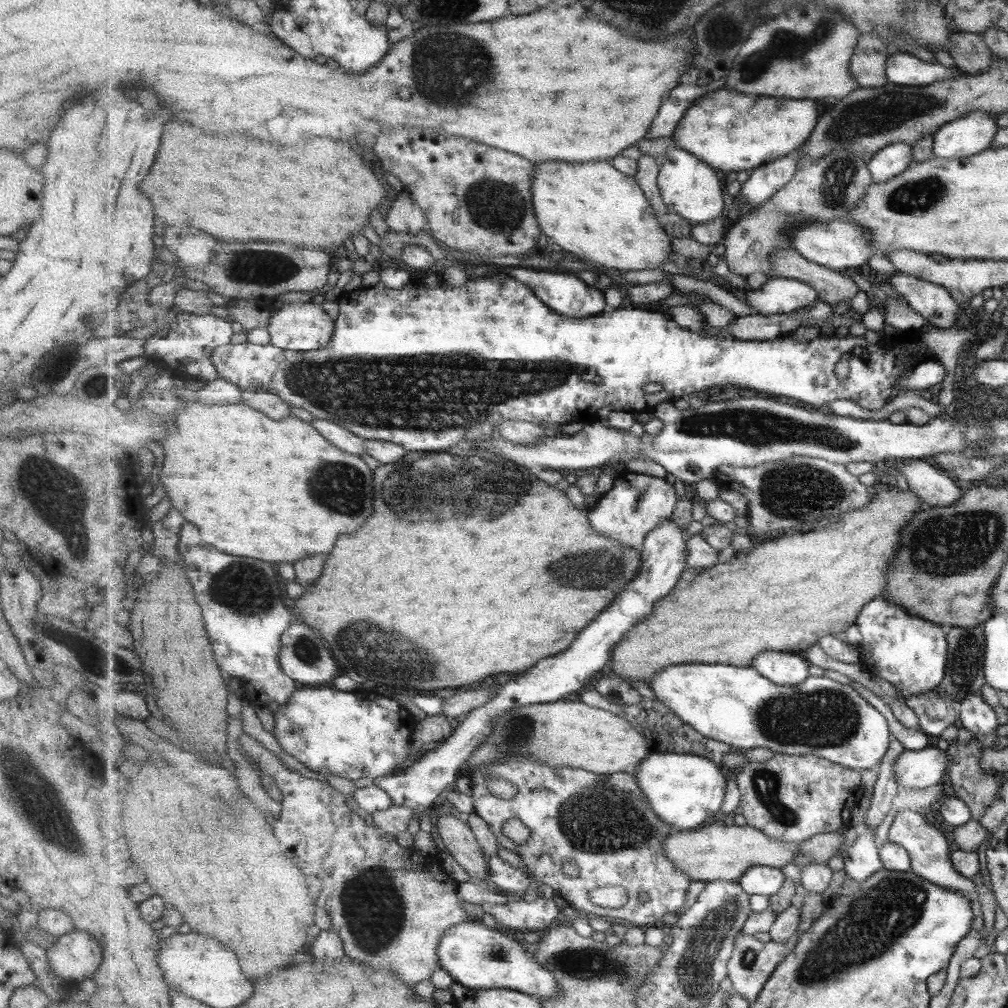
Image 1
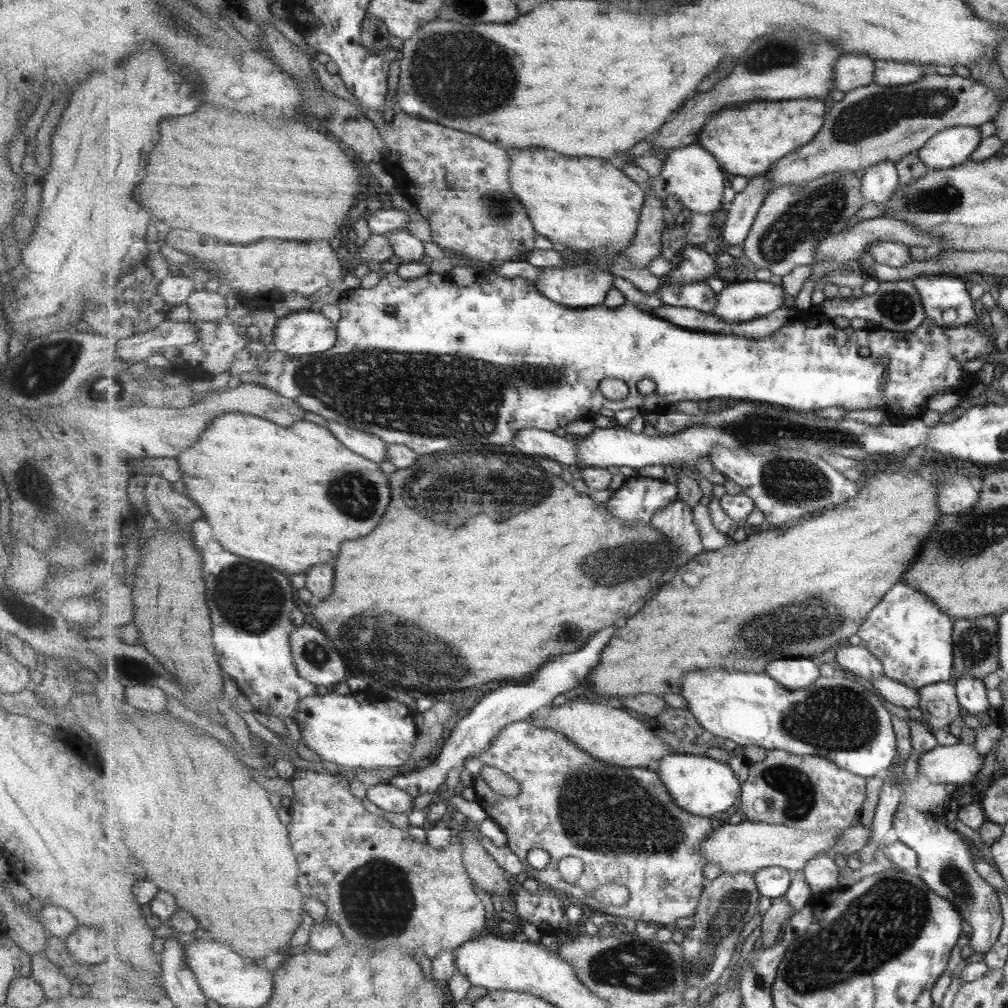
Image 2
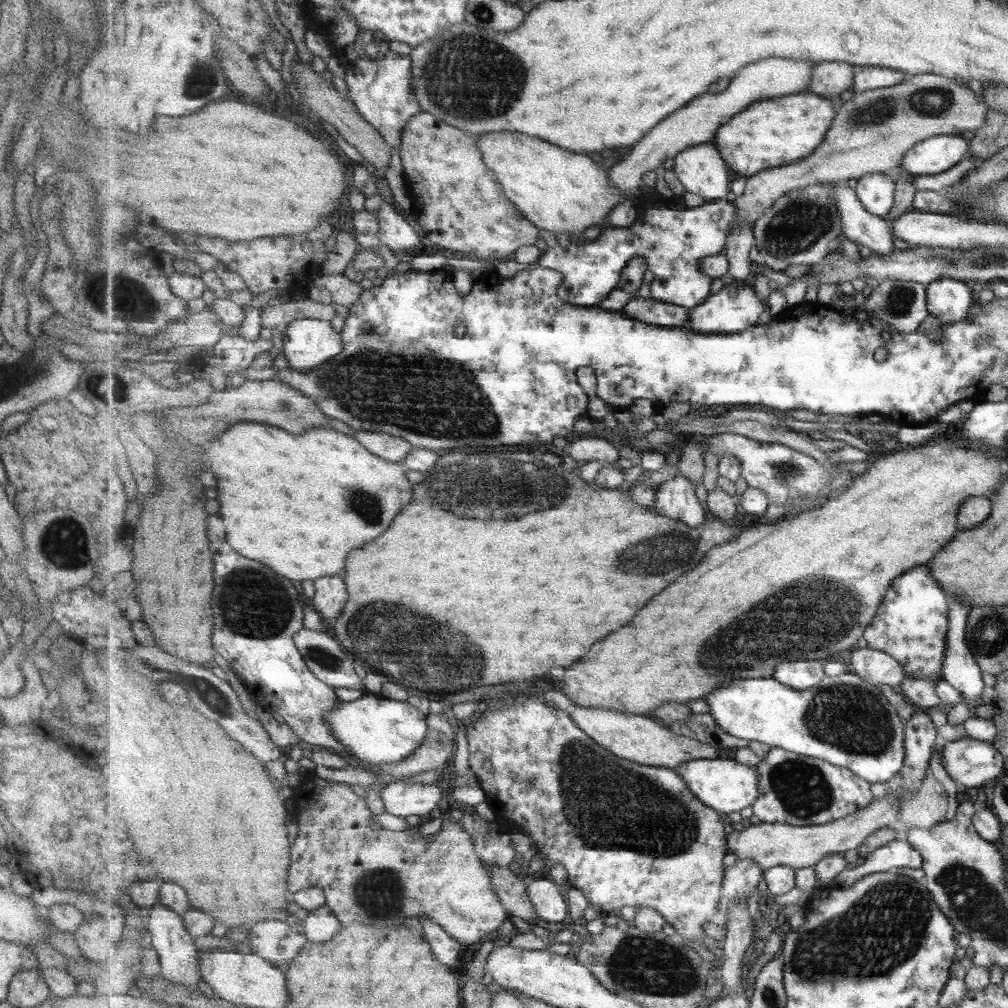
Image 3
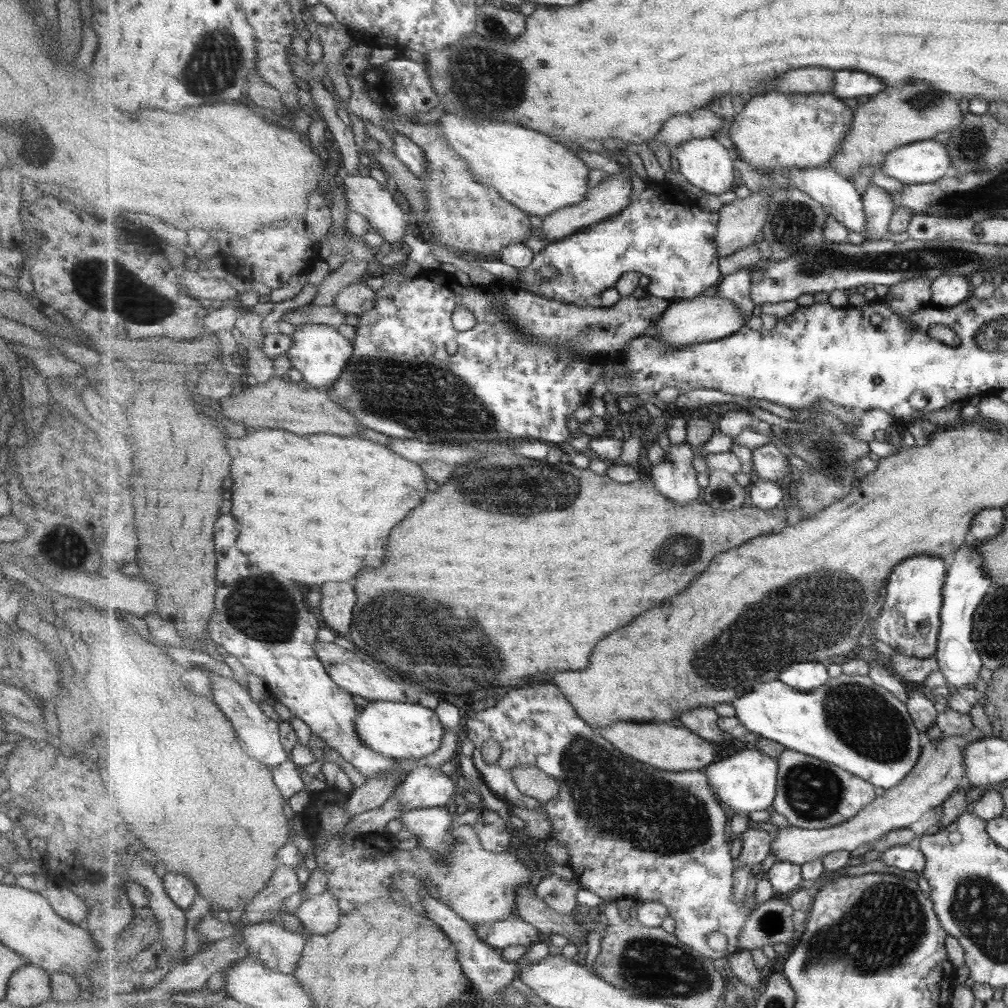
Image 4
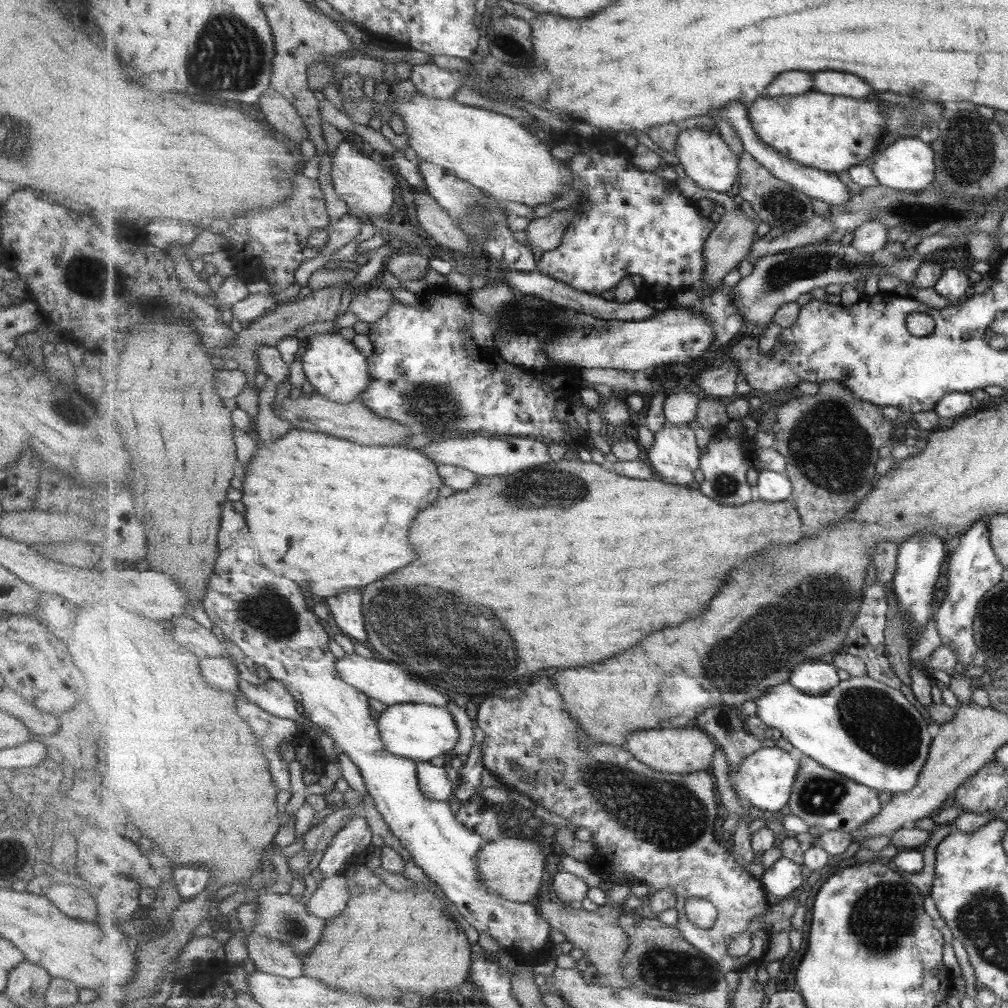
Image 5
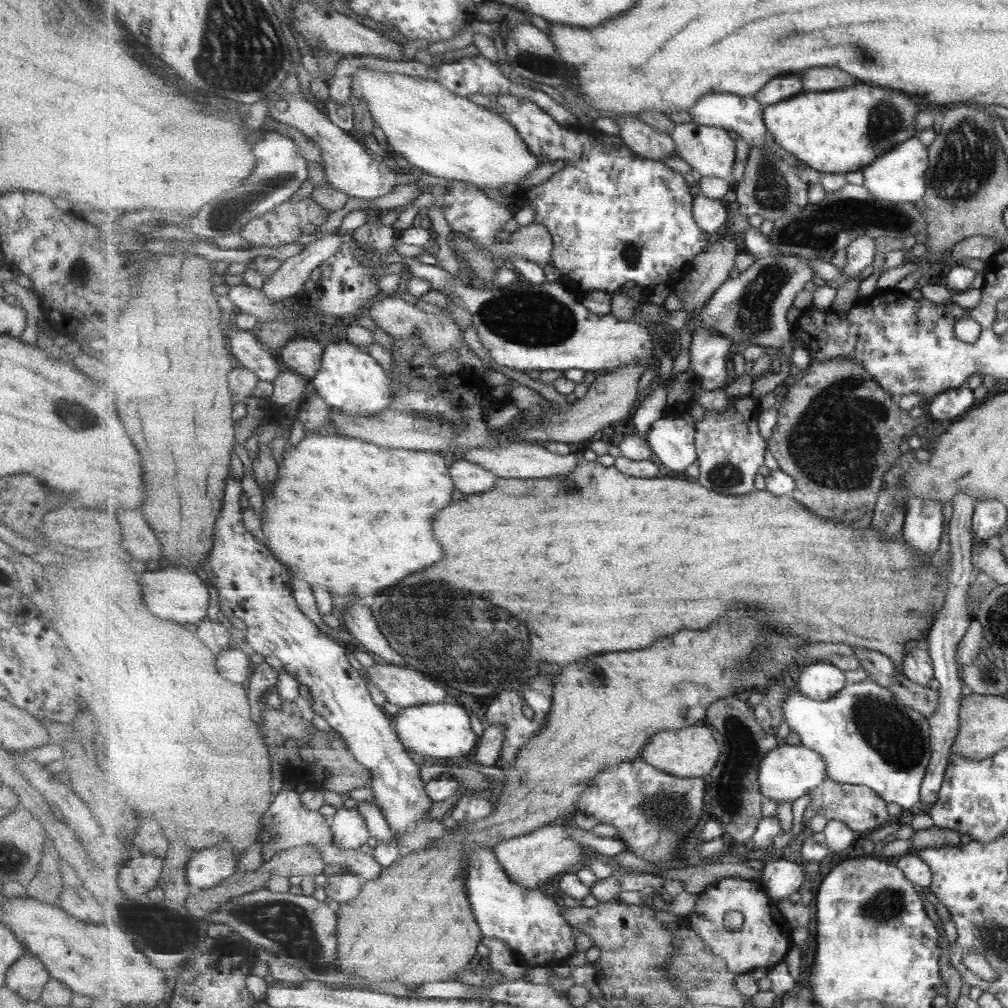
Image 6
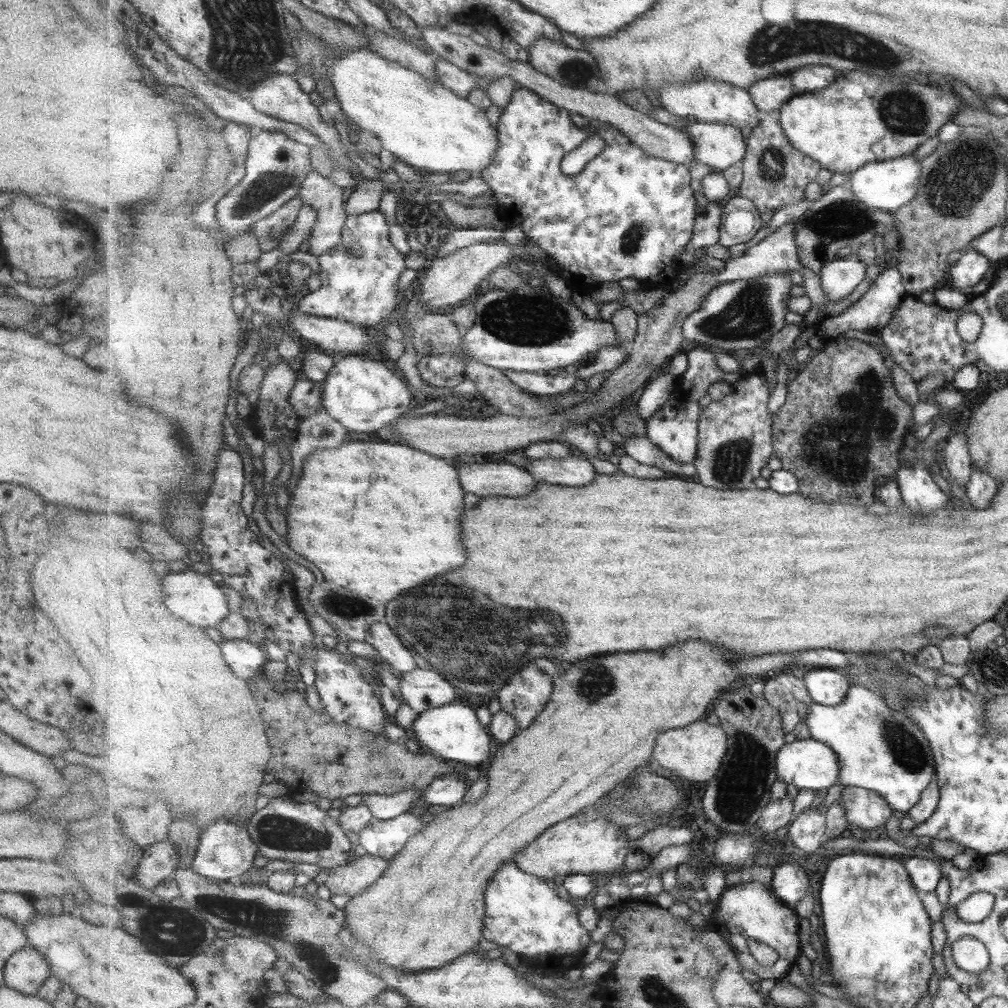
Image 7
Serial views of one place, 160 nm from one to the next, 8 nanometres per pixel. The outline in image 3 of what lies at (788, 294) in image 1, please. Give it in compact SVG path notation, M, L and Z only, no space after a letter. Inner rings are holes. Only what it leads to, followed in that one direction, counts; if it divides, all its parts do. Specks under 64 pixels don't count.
M733 282L723 286L720 291L710 297L697 308L690 311L690 324L685 330L699 334L737 334L757 325L761 314L767 309L766 300L757 296L751 285Z

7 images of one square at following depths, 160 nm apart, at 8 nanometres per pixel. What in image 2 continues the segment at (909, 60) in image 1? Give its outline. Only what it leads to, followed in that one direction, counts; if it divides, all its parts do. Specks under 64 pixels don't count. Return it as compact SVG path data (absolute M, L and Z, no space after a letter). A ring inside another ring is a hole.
M876 60L875 83L885 86L911 84L928 73L925 67L913 63Z

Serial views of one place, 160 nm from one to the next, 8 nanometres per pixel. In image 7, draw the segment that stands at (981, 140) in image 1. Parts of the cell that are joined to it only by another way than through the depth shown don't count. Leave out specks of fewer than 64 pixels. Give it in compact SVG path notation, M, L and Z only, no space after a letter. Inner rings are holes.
M911 154L893 160L865 164L858 172L851 174L848 187L855 192L859 201L869 208L895 213L915 201L916 193L919 191L920 173L920 162Z

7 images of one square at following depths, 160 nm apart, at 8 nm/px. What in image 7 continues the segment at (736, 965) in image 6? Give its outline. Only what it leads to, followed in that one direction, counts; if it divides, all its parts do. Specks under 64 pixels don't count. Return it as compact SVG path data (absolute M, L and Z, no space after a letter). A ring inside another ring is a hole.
M757 881L738 883L723 892L723 896L715 904L714 918L706 920L703 927L716 930L724 936L736 952L740 965L744 966L743 970L752 970L759 978L771 978L776 982L787 976L788 969L797 964L799 950L806 947L805 941L799 938L799 933L805 930L805 923L796 909L777 897L773 886L765 887ZM747 938L767 944L779 954L779 959L771 967L762 966L749 952Z

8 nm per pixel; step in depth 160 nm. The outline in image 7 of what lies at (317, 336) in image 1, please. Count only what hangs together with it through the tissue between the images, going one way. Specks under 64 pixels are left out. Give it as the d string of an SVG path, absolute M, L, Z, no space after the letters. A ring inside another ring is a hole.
M338 356L335 366L324 380L323 404L328 414L345 425L356 437L374 436L377 430L387 428L411 409L413 396L403 376L389 370L382 360L370 360L369 356Z

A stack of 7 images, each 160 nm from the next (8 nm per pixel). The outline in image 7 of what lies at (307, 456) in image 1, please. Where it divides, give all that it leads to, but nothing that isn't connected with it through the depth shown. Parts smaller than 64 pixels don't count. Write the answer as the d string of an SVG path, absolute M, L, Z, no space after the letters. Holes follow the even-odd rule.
M356 437L337 448L317 449L305 459L303 466L305 466L303 474L299 478L297 488L291 494L291 504L287 508L287 512L289 512L289 516L287 516L287 524L289 524L287 546L314 564L324 575L325 581L333 582L363 596L388 604L390 600L396 599L397 595L401 594L403 590L409 590L413 586L421 586L427 580L431 580L433 576L455 570L455 568L465 564L465 560L467 560L465 548L459 542L461 540L459 538L459 534L461 534L459 516L465 510L465 502L463 502L465 489L464 485L461 484L457 467L453 467L448 460L431 456L429 453L411 448L409 445L390 444L384 440L371 440L371 438L363 440L363 437Z

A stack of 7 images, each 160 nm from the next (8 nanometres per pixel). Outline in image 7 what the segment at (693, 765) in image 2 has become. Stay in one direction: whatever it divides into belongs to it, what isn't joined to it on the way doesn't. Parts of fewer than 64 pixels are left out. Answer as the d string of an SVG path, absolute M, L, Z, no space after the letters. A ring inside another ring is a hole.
M813 738L785 744L776 760L778 780L793 784L798 790L803 788L803 790L812 790L814 793L837 783L840 779L840 770L840 758L837 757L837 753L828 745Z

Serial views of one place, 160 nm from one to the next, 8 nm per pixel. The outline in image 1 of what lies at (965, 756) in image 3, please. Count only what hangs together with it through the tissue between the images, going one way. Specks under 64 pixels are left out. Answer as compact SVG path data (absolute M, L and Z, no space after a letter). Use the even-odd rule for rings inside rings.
M936 746L905 750L895 763L894 773L898 783L905 788L927 788L941 780L945 760L949 760L948 754Z

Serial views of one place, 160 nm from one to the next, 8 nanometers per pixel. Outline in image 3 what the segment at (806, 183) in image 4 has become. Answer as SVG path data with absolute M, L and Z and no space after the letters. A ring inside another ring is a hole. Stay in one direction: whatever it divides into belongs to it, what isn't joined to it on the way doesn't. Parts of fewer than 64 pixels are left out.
M831 183L833 200L842 214L844 236L856 245L866 246L880 256L894 252L895 240L890 221L869 212L861 203L854 184Z

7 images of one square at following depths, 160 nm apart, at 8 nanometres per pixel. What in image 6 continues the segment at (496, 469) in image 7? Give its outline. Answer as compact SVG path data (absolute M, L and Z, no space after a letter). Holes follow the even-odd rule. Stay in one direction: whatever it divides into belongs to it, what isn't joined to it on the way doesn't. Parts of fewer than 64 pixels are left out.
M461 458L450 466L452 479L464 496L484 493L496 486L498 476L480 464Z

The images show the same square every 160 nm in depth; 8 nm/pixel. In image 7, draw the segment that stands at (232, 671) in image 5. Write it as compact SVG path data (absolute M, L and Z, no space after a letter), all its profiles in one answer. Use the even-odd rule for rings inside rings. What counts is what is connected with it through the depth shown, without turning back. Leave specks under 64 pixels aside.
M231 640L223 641L221 644L225 660L228 661L228 665L231 666L233 673L237 674L237 677L244 679L245 681L257 678L262 671L263 664L265 664L265 654L261 652L261 648L257 644L251 644L249 640Z

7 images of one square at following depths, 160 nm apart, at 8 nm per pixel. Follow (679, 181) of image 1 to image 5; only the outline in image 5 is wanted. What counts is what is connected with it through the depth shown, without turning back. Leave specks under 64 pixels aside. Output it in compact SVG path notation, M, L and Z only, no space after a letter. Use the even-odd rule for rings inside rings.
M682 128L677 140L676 155L686 175L693 179L701 189L725 193L735 186L737 180L740 180L738 155L733 152L720 134L712 134L708 128Z

